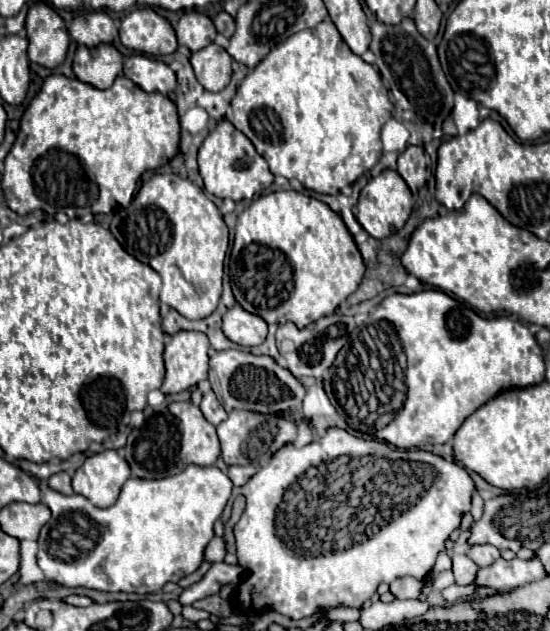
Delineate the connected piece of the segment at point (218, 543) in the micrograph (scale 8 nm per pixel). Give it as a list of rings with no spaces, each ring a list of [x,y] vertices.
[[[213,537],[209,547],[205,549],[205,559],[215,563],[215,561],[223,561],[227,549],[225,549],[225,539],[223,537]]]

